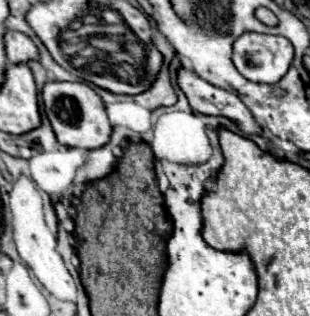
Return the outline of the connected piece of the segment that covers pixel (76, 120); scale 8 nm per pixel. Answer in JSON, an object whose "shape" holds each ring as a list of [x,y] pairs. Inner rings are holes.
{"shape":[[[48,82],[42,90],[42,102],[46,116],[56,132],[56,138],[64,146],[72,148],[102,148],[108,144],[112,126],[106,116],[106,106],[102,98],[84,82]]]}

